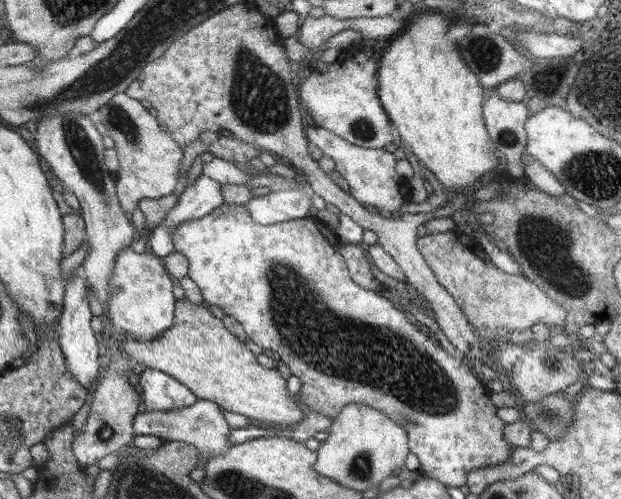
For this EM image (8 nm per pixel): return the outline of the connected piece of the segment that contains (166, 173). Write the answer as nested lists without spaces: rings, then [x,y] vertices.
[[[125,92],[112,96],[99,111],[102,113],[100,123],[113,140],[117,153],[115,181],[118,182],[117,193],[122,210],[130,214],[142,200],[159,200],[171,195],[179,177],[183,151],[167,131],[158,128],[157,118],[148,114],[137,98],[131,98]]]

